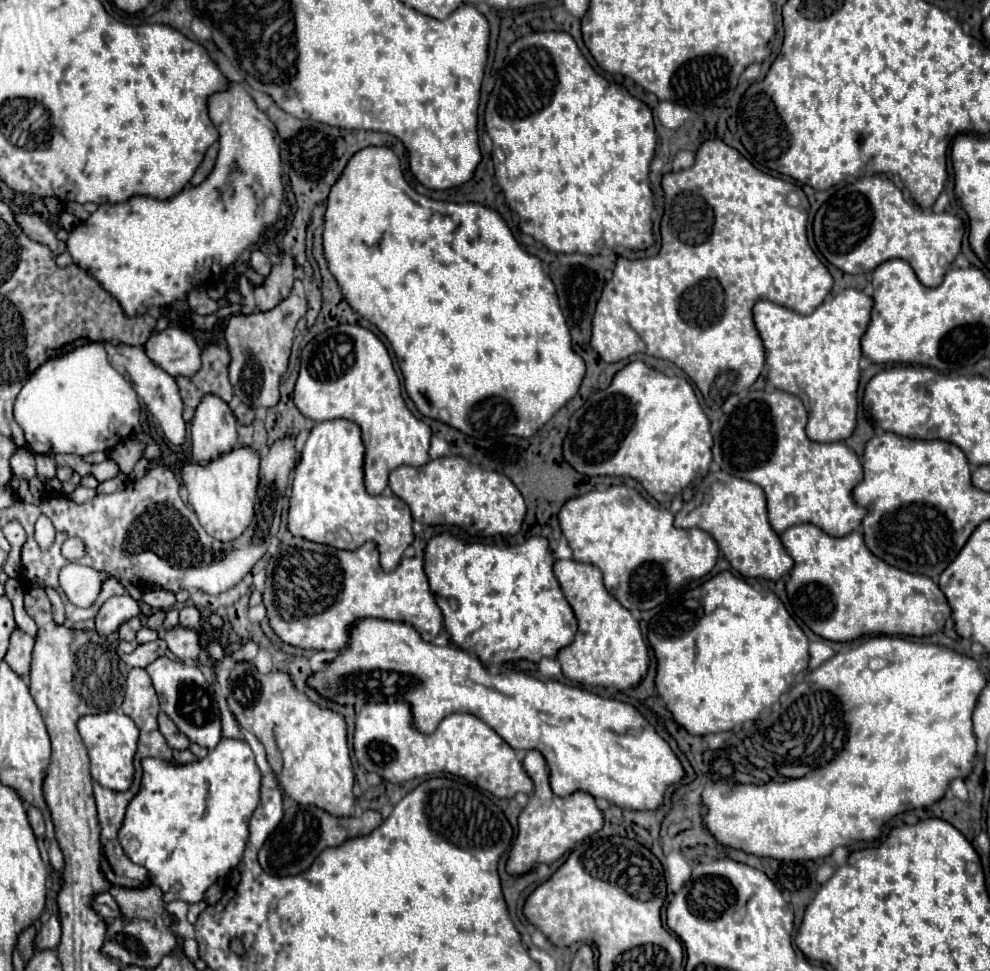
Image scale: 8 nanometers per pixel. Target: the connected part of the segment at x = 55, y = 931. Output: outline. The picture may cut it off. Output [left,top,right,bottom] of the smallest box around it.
[35,914,61,950]

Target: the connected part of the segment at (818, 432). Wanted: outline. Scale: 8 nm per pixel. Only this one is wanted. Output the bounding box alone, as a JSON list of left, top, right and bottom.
[753,288,873,442]

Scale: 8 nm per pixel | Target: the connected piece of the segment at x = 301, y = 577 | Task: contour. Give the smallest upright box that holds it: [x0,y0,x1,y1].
[263,534,443,650]

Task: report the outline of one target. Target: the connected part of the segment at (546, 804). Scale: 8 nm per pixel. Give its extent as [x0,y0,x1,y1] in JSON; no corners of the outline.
[507,750,603,874]

